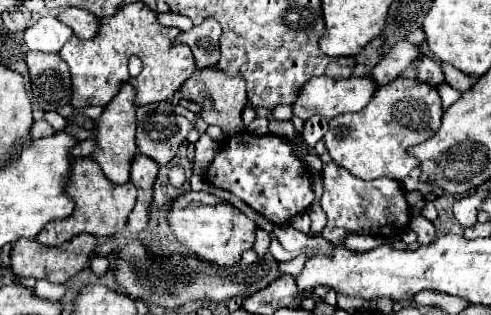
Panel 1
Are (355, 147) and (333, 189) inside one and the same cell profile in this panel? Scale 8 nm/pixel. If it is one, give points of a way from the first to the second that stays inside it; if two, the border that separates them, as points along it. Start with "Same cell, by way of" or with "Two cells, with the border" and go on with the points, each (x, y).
Two cells, with the border (332, 161), (342, 166), (342, 168), (346, 168), (346, 170), (349, 170), (354, 176), (362, 180), (370, 181), (388, 177), (400, 181)

